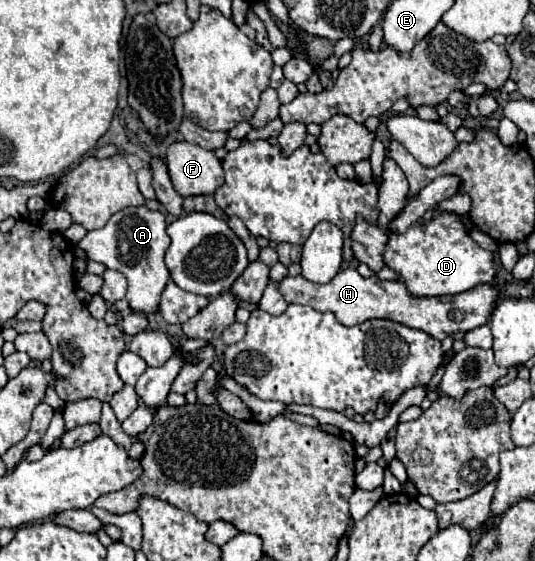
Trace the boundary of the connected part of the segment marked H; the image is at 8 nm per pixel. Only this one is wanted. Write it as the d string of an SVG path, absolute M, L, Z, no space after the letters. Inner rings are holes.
M354 268L340 270L328 284L316 284L304 276L284 276L276 284L280 294L288 304L306 304L318 312L332 312L336 320L344 326L356 326L370 318L388 318L408 328L422 330L436 340L444 340L456 332L468 332L482 324L488 324L494 304L500 298L498 286L478 284L472 290L452 296L412 296L404 282L400 280L380 280L378 276L364 278Z

